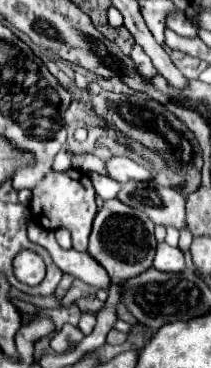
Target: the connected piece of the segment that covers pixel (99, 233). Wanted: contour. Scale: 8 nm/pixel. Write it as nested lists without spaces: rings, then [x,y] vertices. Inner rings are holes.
[[[109,199],[103,203],[103,207],[99,209],[93,221],[93,231],[91,231],[87,253],[91,253],[91,257],[95,257],[95,261],[103,265],[111,281],[135,277],[143,273],[145,269],[149,269],[153,263],[153,257],[155,257],[153,223],[143,211],[131,209],[129,205],[123,205],[117,199]]]

